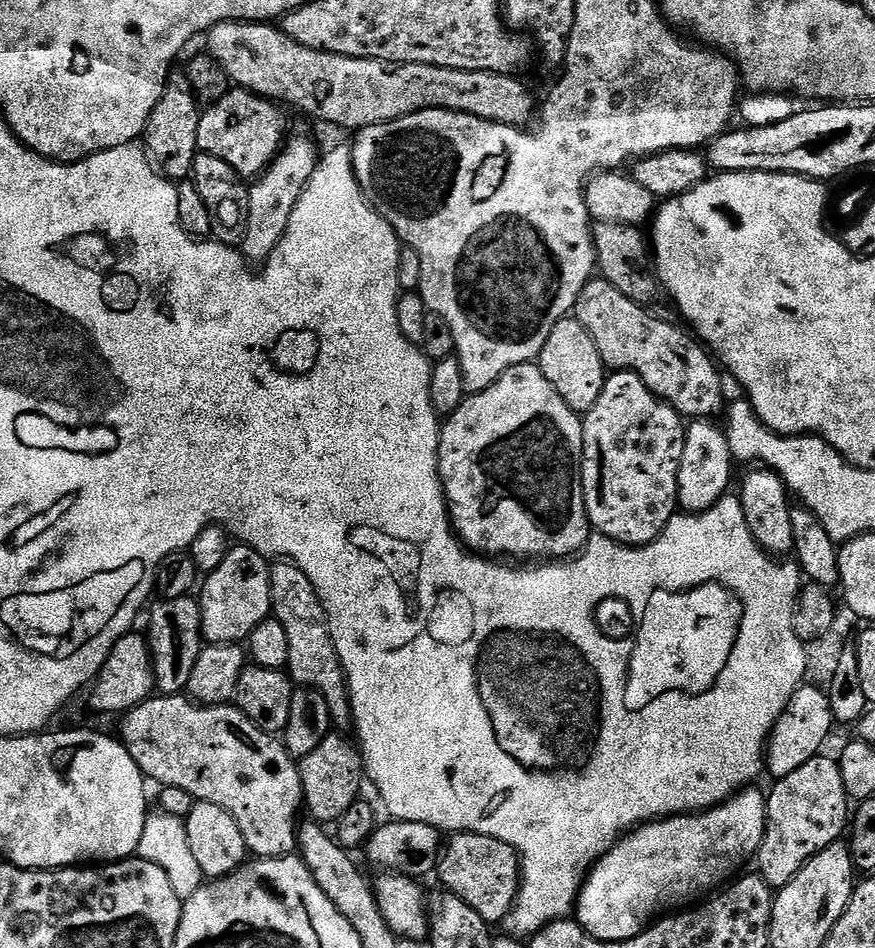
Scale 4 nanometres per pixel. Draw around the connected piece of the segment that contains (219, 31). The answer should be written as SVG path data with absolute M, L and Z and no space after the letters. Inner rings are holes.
M229 22L227 24L219 24L210 29L206 33L206 41L208 40L207 55L212 56L222 66L222 70L226 70L229 81L237 89L245 92L253 92L255 96L263 96L265 100L279 102L281 105L289 104L292 108L297 108L300 112L305 112L308 116L313 116L316 120L325 120L328 124L337 124L340 128L352 128L351 130L359 130L369 128L370 126L378 126L385 124L391 120L397 120L403 116L414 114L418 110L450 110L451 112L461 112L462 114L470 114L474 118L482 118L489 120L495 124L510 124L513 126L527 125L527 120L533 119L534 113L538 108L538 100L528 93L528 88L522 81L516 80L515 75L503 76L502 74L494 74L493 72L471 72L470 70L454 70L453 68L443 68L442 66L430 66L429 64L391 64L385 60L367 60L366 58L354 58L353 56L339 56L338 54L330 54L322 50L310 50L306 46L302 46L298 42L294 42L294 38L290 38L279 27L273 26L268 22Z

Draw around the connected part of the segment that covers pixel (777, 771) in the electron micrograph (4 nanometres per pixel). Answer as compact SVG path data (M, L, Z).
M801 683L798 691L790 698L786 710L778 718L774 730L768 735L766 772L776 780L786 778L786 774L794 774L798 766L806 766L810 758L821 755L825 751L824 743L834 729L827 691L808 683Z

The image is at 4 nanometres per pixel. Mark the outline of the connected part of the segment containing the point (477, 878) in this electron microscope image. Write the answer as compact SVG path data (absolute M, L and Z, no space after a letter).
M457 832L447 837L438 861L438 873L443 887L452 892L470 910L478 910L478 914L489 926L496 926L499 920L507 921L512 914L512 907L520 893L520 856L506 842L493 836L483 836L473 832Z

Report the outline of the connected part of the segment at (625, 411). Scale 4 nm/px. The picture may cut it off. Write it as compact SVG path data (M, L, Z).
M616 370L605 379L598 402L583 413L582 423L584 457L580 463L580 481L584 487L589 525L599 535L630 548L654 542L678 512L678 466L684 449L685 417L675 412L665 400L659 400L637 372Z

